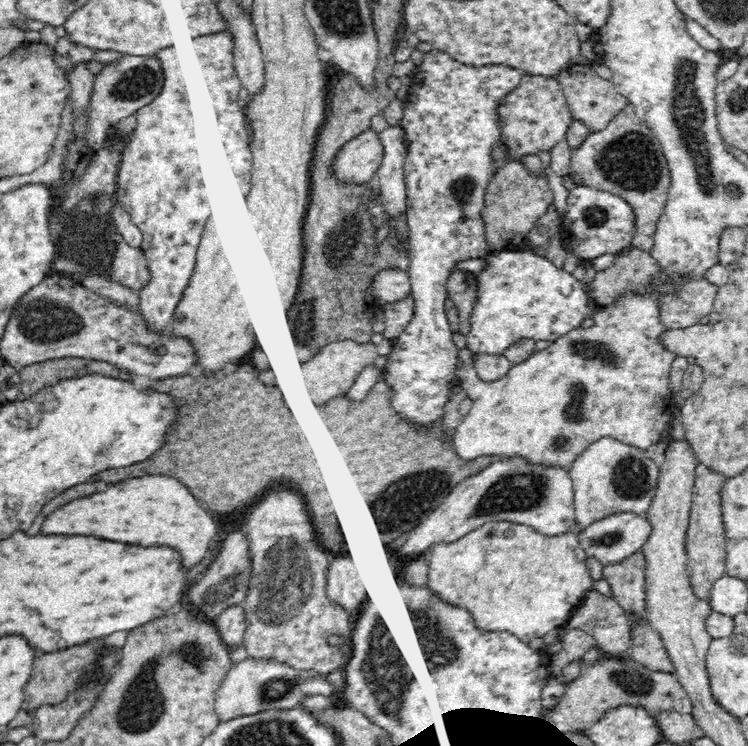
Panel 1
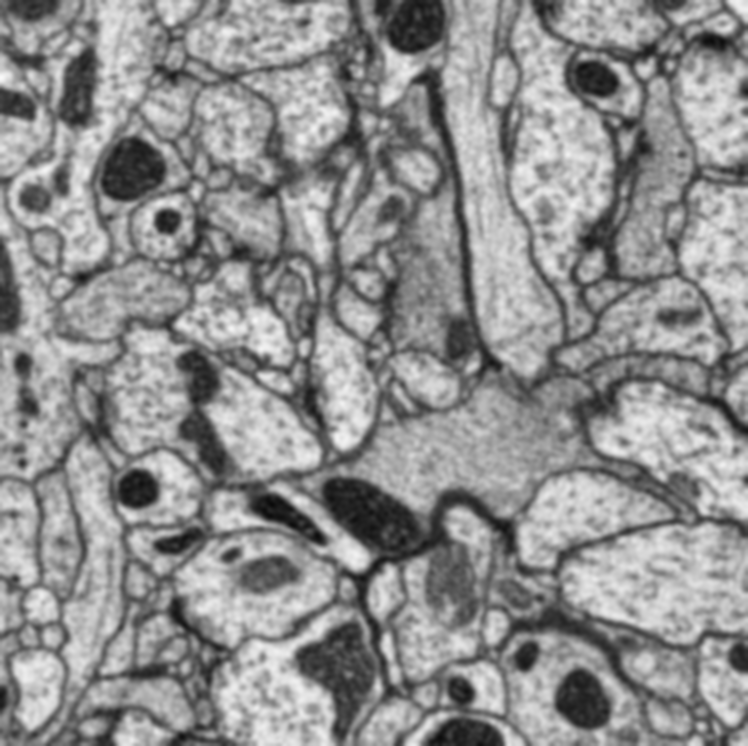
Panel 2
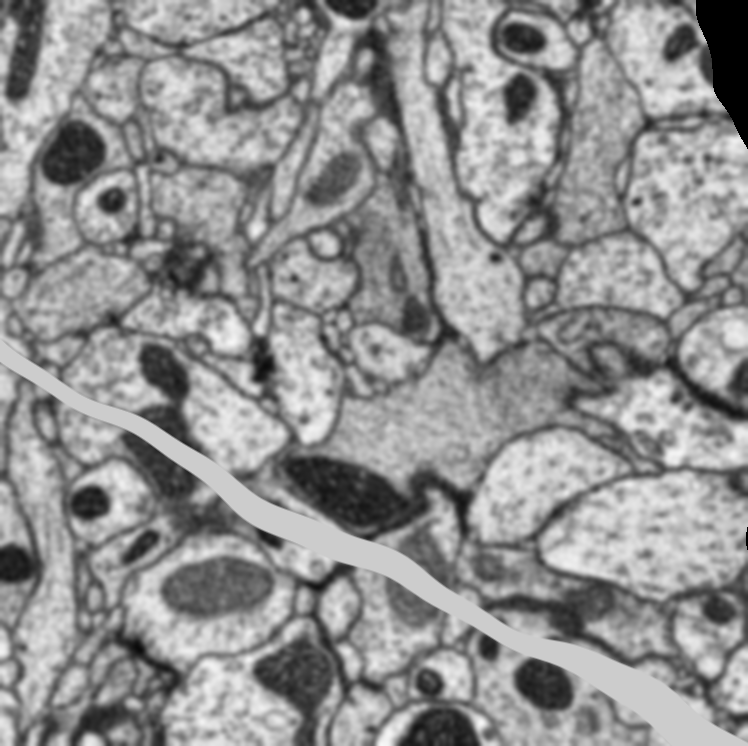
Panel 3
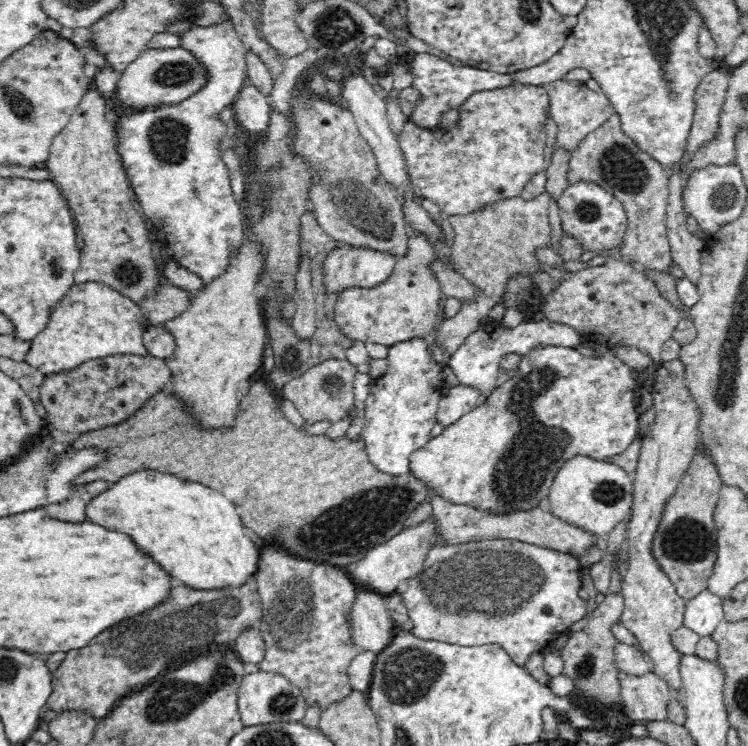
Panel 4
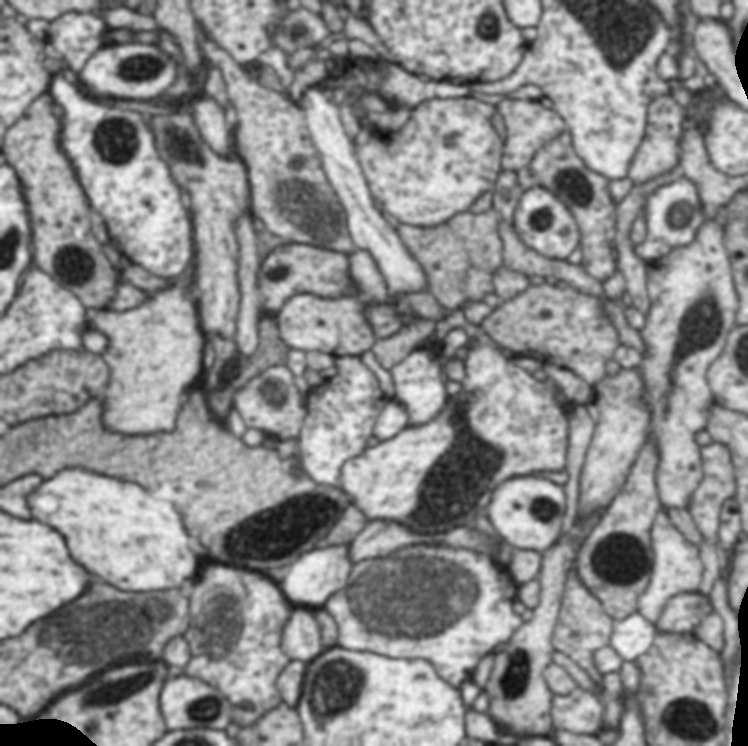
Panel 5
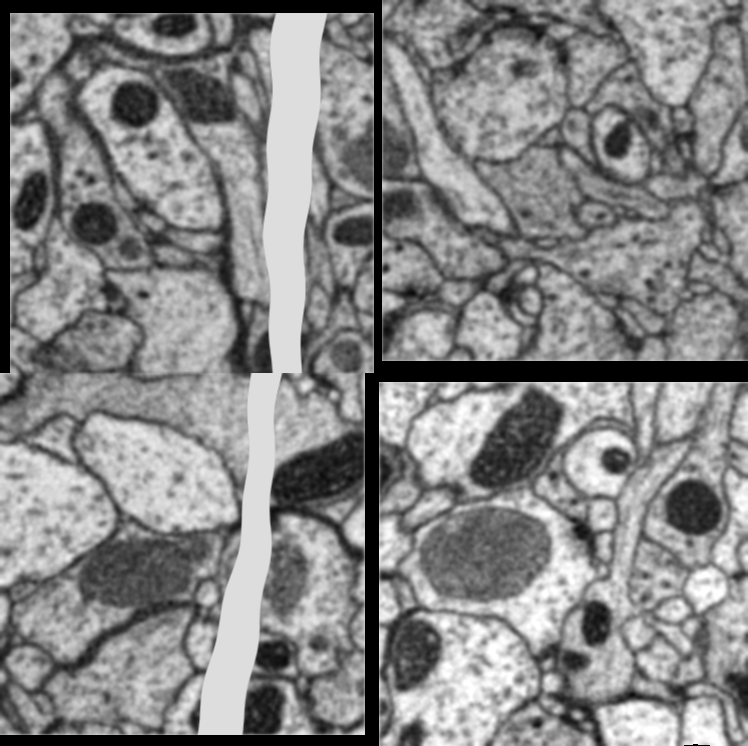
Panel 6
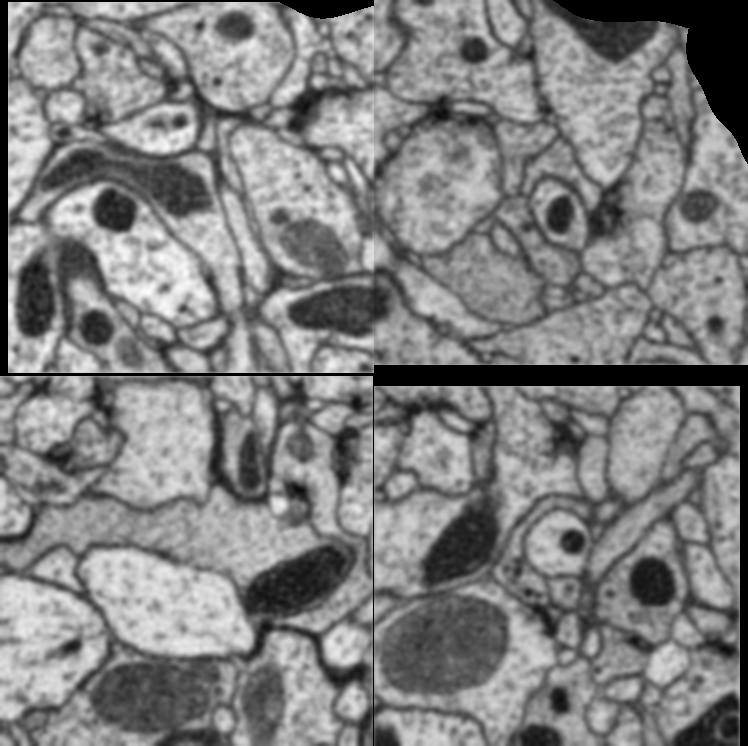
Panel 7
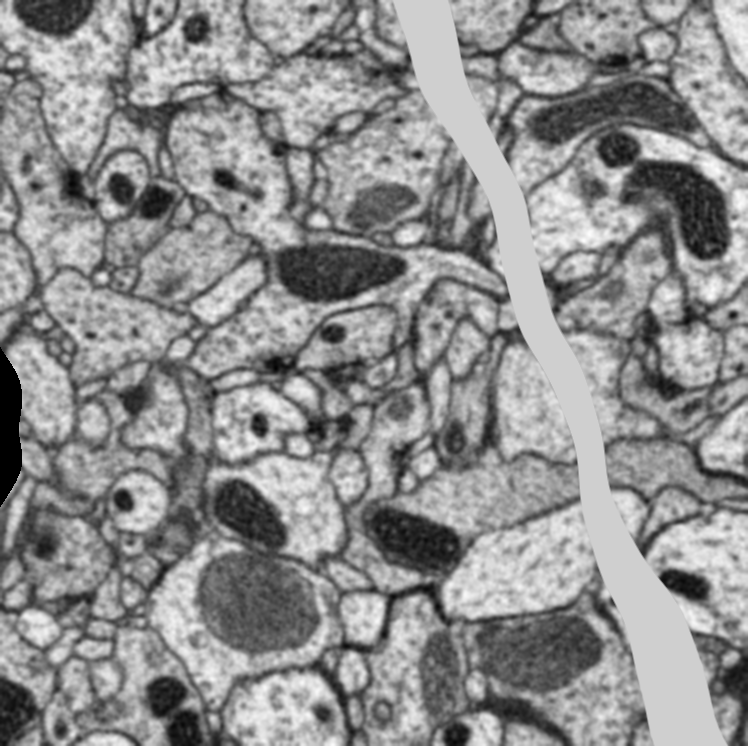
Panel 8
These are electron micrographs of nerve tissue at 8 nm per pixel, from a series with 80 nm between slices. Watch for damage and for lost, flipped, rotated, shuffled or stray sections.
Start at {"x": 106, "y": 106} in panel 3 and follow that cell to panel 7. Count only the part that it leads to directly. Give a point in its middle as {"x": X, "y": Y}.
{"x": 516, "y": 141}

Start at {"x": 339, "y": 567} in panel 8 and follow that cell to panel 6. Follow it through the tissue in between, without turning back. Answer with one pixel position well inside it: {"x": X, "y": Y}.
{"x": 435, "y": 502}

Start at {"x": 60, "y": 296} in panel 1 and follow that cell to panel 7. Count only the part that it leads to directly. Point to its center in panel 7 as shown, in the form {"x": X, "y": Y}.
{"x": 46, "y": 421}

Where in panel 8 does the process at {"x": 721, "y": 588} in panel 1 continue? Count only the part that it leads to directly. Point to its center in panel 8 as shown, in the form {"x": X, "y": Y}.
{"x": 35, "y": 625}

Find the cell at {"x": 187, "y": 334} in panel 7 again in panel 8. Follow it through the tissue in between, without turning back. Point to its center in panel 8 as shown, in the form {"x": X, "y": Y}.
{"x": 217, "y": 153}

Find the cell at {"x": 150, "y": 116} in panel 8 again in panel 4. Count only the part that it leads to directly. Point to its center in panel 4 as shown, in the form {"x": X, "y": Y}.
{"x": 609, "y": 158}

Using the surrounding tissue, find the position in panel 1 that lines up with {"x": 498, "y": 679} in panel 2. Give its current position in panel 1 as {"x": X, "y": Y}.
{"x": 226, "y": 687}

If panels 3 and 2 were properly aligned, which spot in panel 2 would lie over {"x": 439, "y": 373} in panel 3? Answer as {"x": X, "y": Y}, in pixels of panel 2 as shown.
{"x": 479, "y": 410}

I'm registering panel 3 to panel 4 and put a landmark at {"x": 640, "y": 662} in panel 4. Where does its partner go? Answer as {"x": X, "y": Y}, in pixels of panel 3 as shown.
{"x": 59, "y": 693}

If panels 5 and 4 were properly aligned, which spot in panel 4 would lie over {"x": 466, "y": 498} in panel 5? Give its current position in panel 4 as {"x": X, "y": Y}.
{"x": 530, "y": 486}

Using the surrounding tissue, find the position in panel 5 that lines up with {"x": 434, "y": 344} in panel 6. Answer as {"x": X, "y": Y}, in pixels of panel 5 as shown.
{"x": 364, "y": 410}

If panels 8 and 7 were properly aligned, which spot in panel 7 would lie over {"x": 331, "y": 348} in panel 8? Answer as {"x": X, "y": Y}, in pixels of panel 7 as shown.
{"x": 363, "y": 388}

